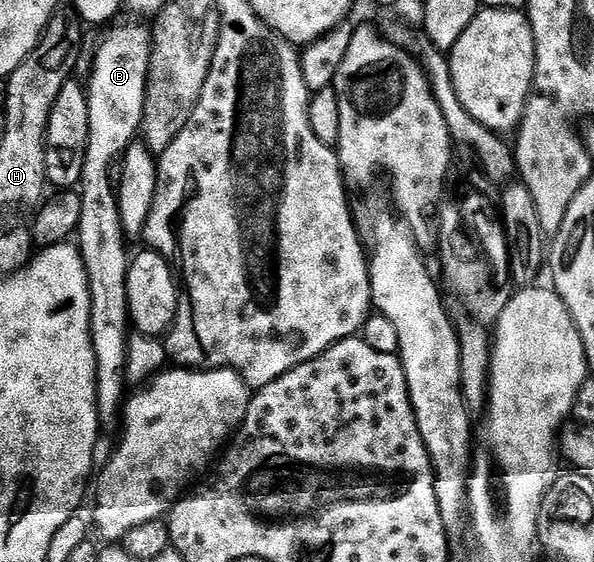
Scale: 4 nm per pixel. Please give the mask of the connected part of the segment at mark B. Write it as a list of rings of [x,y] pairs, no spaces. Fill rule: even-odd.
[[[122,26],[112,31],[97,48],[92,58],[92,79],[86,82],[90,132],[78,190],[81,206],[78,249],[88,273],[92,305],[90,329],[96,357],[96,407],[100,413],[100,421],[104,424],[114,421],[115,418],[117,421],[126,402],[124,367],[128,364],[130,341],[126,292],[130,253],[128,254],[127,248],[124,247],[126,235],[119,214],[117,187],[107,179],[107,168],[112,161],[124,154],[141,129],[144,121],[144,93],[148,87],[148,60],[151,55],[149,31],[140,26]]]

